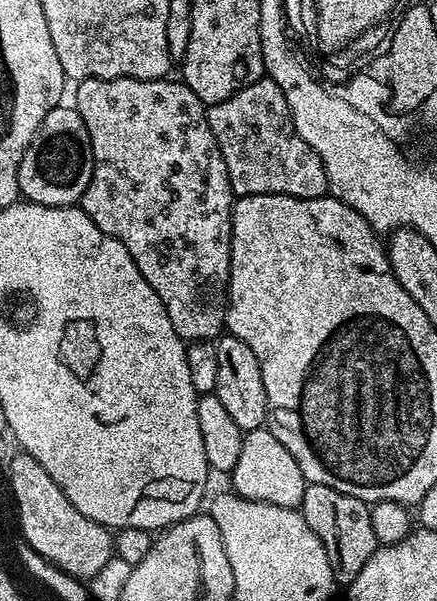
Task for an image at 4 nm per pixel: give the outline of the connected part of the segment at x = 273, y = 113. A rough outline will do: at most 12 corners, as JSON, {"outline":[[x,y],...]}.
{"outline":[[278,82],[207,113],[233,197],[317,200],[326,170]]}

